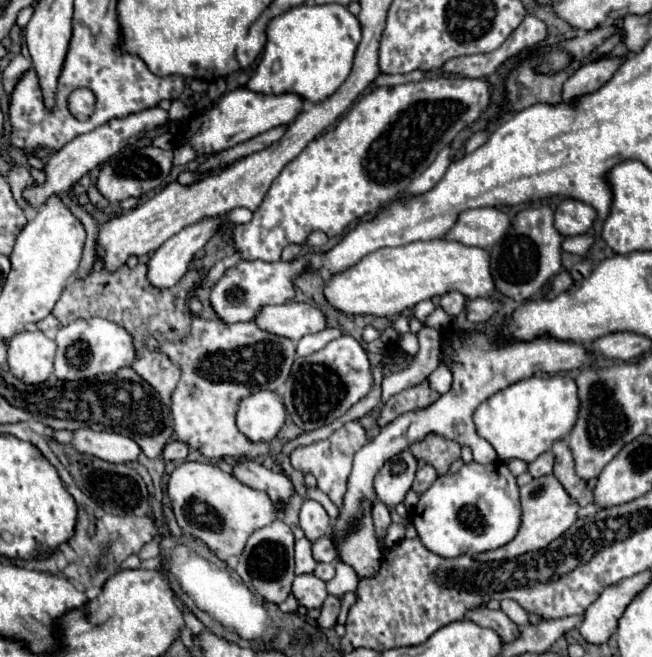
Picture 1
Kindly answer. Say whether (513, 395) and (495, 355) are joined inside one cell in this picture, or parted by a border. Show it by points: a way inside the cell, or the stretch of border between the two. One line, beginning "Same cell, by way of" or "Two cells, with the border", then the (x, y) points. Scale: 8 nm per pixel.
Two cells, with the border (485, 400), (496, 394), (496, 392), (501, 392), (504, 388), (520, 382), (520, 380), (527, 380), (535, 376)

